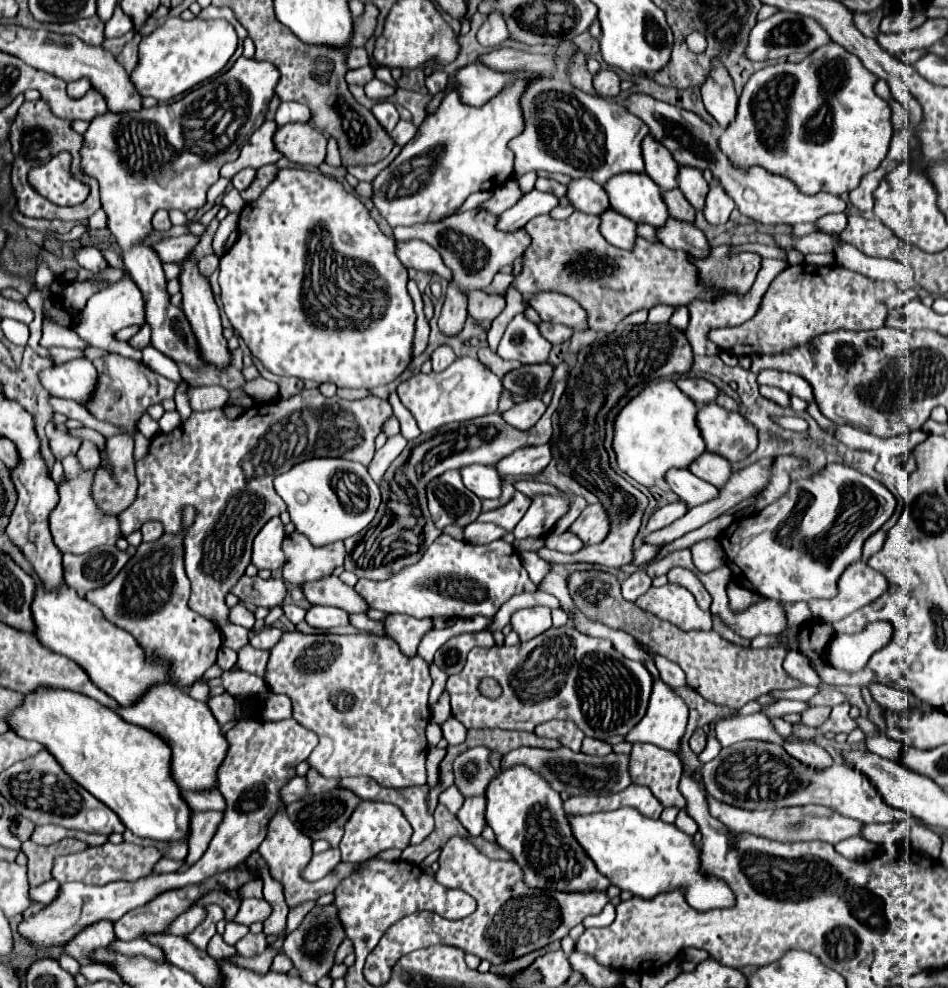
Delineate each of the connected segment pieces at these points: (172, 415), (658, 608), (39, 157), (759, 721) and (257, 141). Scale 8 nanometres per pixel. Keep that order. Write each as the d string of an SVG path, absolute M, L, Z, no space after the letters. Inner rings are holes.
M174 410L174 412L164 412L164 416L158 420L160 424L160 430L162 432L172 432L174 428L180 426L180 414Z
M666 584L662 588L650 588L636 602L642 610L652 612L660 620L666 620L682 630L710 630L712 614L700 610L692 592L678 584Z
M36 100L36 102L24 102L14 124L10 130L10 146L12 146L12 154L14 154L14 162L12 162L12 186L16 192L16 202L22 214L32 216L32 218L58 218L58 220L88 220L98 208L100 208L100 198L98 198L98 184L96 188L90 190L90 196L80 206L72 206L72 208L62 208L62 206L46 206L46 198L42 198L28 182L28 172L32 168L38 168L42 164L46 164L50 158L54 158L60 152L70 152L72 154L72 172L78 174L78 148L82 146L82 136L76 136L70 128L68 120L58 120L48 104L44 100Z
M750 714L750 716L728 716L716 722L716 738L722 746L732 746L742 740L766 740L784 744L764 714Z
M274 120L264 122L262 128L254 136L250 136L246 146L242 146L240 156L234 162L228 162L228 164L222 166L220 176L232 178L236 172L240 172L246 166L260 168L260 166L266 166L266 164L276 164L282 158L282 154L274 146L276 130L278 130L278 124Z

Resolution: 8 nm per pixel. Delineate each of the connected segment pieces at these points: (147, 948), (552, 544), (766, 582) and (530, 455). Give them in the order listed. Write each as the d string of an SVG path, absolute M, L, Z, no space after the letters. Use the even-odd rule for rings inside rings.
M136 938L136 940L130 940L130 942L120 942L120 940L114 940L114 944L118 944L116 948L118 950L138 950L136 954L142 954L150 960L156 960L156 962L164 962L166 960L166 954L162 952L162 948L156 948L154 944L150 944L148 940L142 940L142 938Z
M564 532L564 534L560 534L560 536L550 534L550 536L546 538L546 546L548 546L550 550L558 550L558 552L564 552L564 554L574 554L574 552L578 552L584 544L582 544L582 540L580 540L578 536L572 536L572 532Z
M828 464L812 478L792 482L790 490L764 510L734 520L718 540L726 552L726 566L732 570L732 580L742 588L780 602L808 602L814 598L828 600L838 594L842 572L860 560L864 542L884 526L894 508L896 498L878 480L868 478L846 464Z
M534 446L534 448L524 448L518 450L506 458L502 458L496 464L496 470L500 474L500 478L506 476L536 476L540 474L552 460L550 454L550 446Z

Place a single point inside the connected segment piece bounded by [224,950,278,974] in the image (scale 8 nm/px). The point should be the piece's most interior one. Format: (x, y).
(261, 964)

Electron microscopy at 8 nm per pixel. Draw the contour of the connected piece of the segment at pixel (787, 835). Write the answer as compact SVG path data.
M706 796L708 810L714 818L718 818L728 830L738 834L754 834L768 840L778 842L804 842L804 840L822 840L830 844L838 844L840 840L846 840L850 836L860 836L864 824L846 816L840 816L838 812L826 808L826 806L790 806L790 808L778 808L778 810L744 810L730 804L724 804L716 800L714 796Z

